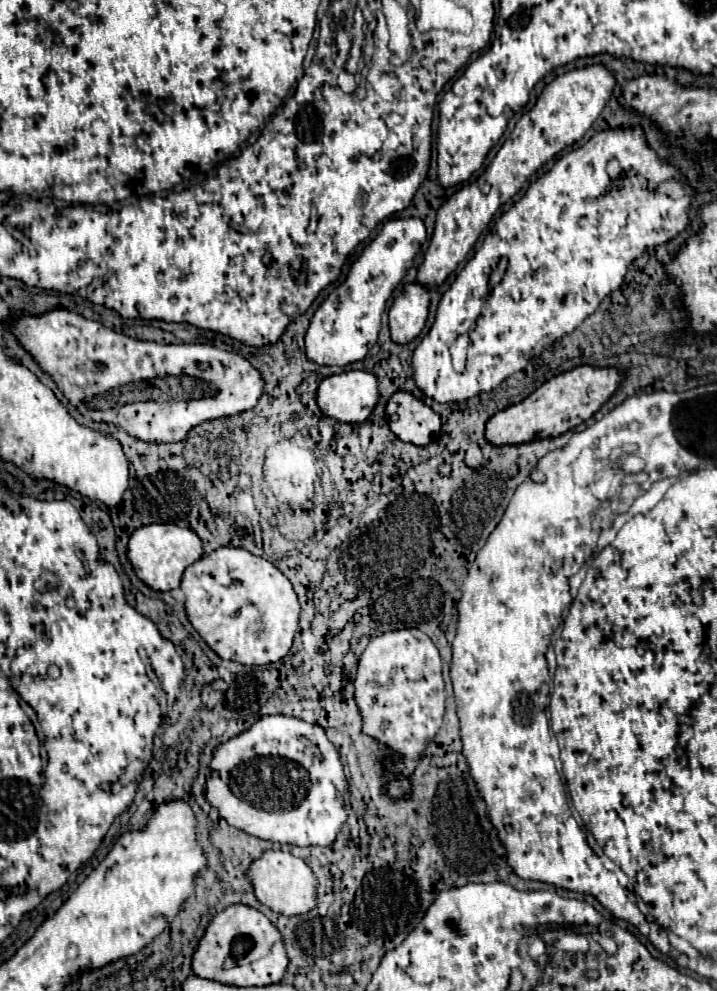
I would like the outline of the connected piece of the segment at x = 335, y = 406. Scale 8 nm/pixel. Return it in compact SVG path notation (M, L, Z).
M350 370L350 372L326 376L320 380L316 390L316 404L322 410L322 414L338 422L348 422L348 424L364 422L372 414L376 402L378 402L378 380L374 374L364 370Z

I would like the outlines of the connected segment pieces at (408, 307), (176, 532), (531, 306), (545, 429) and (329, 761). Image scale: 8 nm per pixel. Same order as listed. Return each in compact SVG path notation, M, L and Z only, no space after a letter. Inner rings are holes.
M416 282L406 284L390 306L390 338L396 344L412 342L428 318L428 290Z
M150 524L138 528L128 540L128 560L136 576L156 592L170 592L180 586L180 578L186 566L196 562L204 550L202 542L190 528L180 528L176 524Z
M640 128L596 132L582 148L560 158L548 174L530 184L526 194L496 220L492 234L462 268L450 290L444 292L436 310L436 322L412 356L416 386L436 402L464 402L480 392L494 390L502 380L520 372L534 352L538 352L540 342L554 342L576 330L598 308L604 296L620 288L626 268L634 258L646 248L668 242L688 224L686 208L690 202L662 196L677 199L692 195L693 189L684 182L684 177L677 174L671 178L673 174L674 167L656 158ZM618 162L628 170L628 178L616 182L614 190L610 190L608 175L612 180L624 175ZM462 332L470 334L470 346L466 370L458 374L452 368L448 346Z
M578 366L570 372L558 374L552 380L544 382L538 390L534 390L526 400L514 404L498 414L494 414L486 422L486 438L494 446L506 444L524 444L544 438L556 438L578 424L592 418L600 406L614 394L622 380L622 374L614 368L592 368L592 366Z
M264 716L248 730L222 742L210 760L204 794L208 804L218 808L220 818L230 826L278 844L328 846L350 814L348 782L336 746L326 738L324 728L288 716Z

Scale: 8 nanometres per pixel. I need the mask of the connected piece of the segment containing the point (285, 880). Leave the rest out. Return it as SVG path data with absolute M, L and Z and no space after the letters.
M266 850L252 866L248 868L248 880L254 888L256 898L268 906L270 910L282 914L282 916L294 916L304 914L314 908L314 894L316 894L316 878L312 870L290 852L282 850Z

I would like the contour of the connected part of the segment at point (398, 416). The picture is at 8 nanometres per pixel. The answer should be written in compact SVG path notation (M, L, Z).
M408 392L392 394L386 406L386 420L402 442L416 446L430 444L440 432L440 416Z

